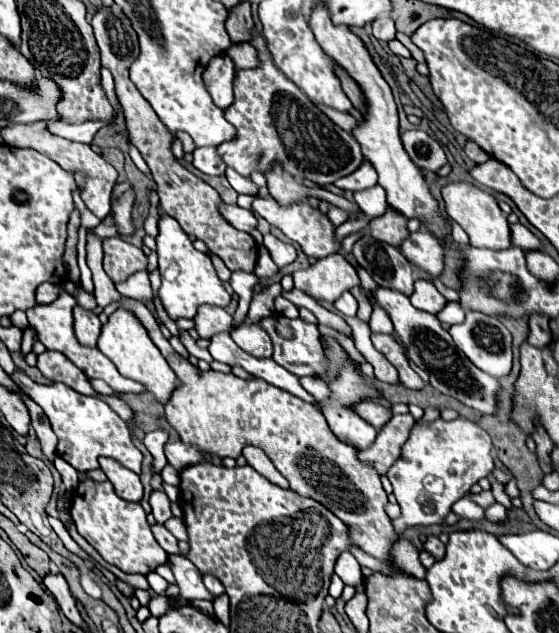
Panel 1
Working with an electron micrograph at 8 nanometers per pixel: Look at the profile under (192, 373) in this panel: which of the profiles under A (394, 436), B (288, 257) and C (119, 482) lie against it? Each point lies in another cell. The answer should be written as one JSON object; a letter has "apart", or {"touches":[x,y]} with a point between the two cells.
{"A":{"touches":[366,464]},"B":"apart","C":"apart"}

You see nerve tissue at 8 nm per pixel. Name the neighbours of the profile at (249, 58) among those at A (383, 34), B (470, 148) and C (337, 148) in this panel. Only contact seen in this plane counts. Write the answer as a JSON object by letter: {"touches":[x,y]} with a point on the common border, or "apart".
{"A":"apart","B":"apart","C":{"touches":[258,58]}}

